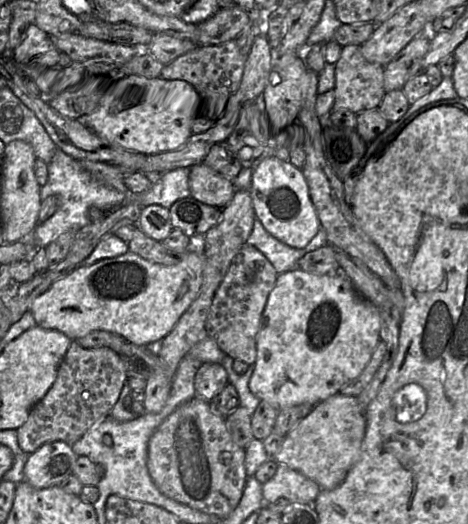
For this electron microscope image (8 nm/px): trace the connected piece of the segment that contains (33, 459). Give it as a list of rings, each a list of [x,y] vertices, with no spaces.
[[[63,441],[46,443],[28,455],[24,467],[25,481],[38,489],[59,485],[73,475],[77,458],[71,445]]]

